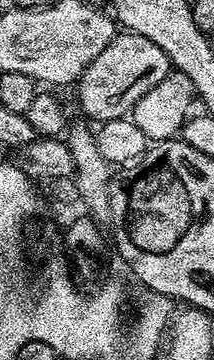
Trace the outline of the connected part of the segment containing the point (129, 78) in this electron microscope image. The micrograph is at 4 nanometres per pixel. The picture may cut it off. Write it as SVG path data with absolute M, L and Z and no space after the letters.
M128 32L114 33L111 44L87 64L81 77L75 83L77 102L86 119L100 124L107 120L124 118L136 106L136 102L159 84L171 71L171 63L167 52L159 48L159 44L147 40L147 36L139 36Z

